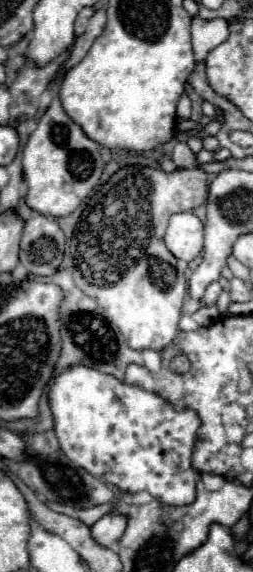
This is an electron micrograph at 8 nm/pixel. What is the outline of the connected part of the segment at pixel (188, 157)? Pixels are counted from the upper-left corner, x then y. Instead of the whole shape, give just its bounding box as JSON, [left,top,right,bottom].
[171,143,199,167]

